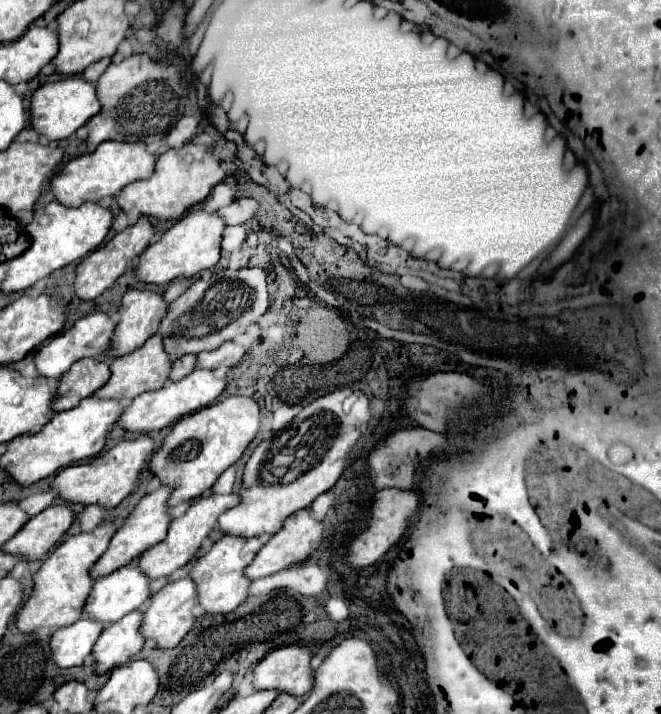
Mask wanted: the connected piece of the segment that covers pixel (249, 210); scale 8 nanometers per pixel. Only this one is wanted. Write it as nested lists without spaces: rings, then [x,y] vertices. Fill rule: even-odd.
[[[239,198],[233,204],[221,208],[219,214],[223,214],[227,224],[243,224],[243,222],[251,220],[257,214],[257,210],[259,210],[257,200],[253,200],[253,198]]]

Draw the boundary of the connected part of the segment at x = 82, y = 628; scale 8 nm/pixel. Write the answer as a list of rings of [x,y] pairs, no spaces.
[[[81,618],[71,626],[59,628],[51,636],[53,658],[59,668],[81,666],[83,660],[93,652],[93,646],[103,632],[105,624],[93,618]]]

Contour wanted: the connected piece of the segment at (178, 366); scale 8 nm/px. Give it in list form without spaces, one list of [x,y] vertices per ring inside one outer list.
[[[185,354],[183,358],[173,362],[173,370],[169,374],[169,380],[179,380],[183,376],[187,376],[189,372],[193,372],[197,368],[197,356],[195,354]]]

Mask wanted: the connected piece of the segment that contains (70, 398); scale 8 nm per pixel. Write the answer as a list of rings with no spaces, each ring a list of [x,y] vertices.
[[[81,358],[61,376],[61,398],[57,398],[57,412],[77,406],[83,398],[93,396],[107,380],[111,370],[103,360]]]

